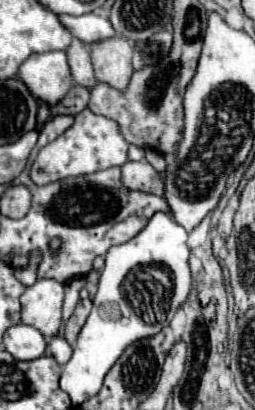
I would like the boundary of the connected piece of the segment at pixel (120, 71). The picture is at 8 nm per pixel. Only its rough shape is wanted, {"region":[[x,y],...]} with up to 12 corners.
{"region":[[120,35],[90,43],[96,81],[126,89],[132,47]]}

